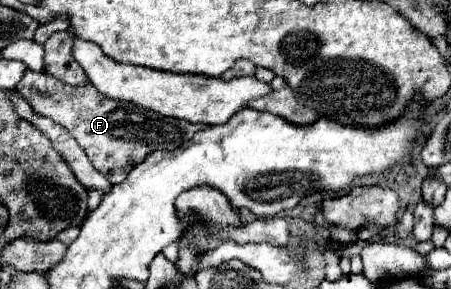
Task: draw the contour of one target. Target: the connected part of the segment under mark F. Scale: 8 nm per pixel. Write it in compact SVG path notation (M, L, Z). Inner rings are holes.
M26 70L20 86L16 90L28 100L28 104L42 116L52 118L56 124L64 126L74 140L82 146L92 166L108 178L110 184L118 184L126 178L130 168L144 160L152 150L174 150L188 142L198 130L206 128L200 124L166 118L152 110L138 108L132 102L122 102L100 94L92 84L70 86L52 78L46 72Z

